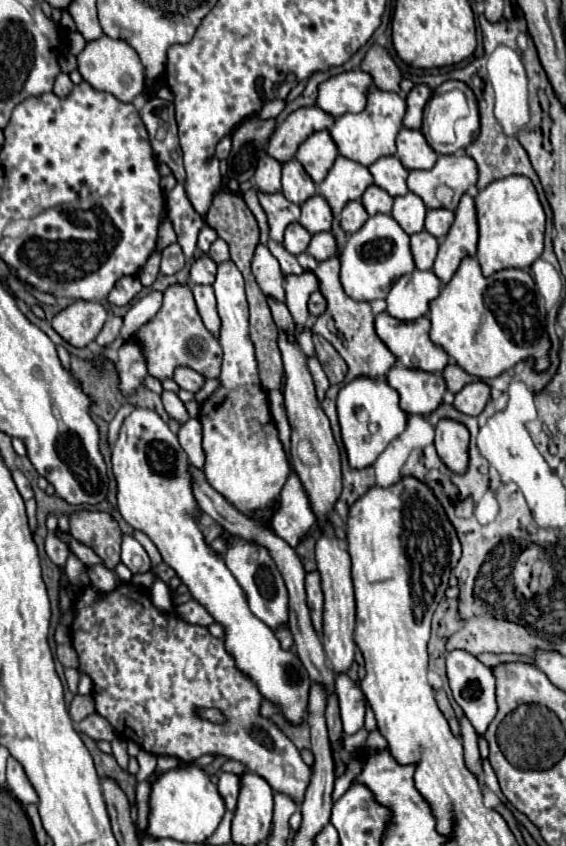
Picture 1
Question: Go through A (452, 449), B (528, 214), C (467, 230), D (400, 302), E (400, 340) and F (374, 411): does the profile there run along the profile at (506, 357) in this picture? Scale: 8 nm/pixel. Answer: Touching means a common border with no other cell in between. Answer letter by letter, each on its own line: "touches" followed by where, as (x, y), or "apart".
A: apart
B: touches (498, 270)
C: touches (457, 267)
D: touches (433, 299)
E: touches (435, 342)
F: apart

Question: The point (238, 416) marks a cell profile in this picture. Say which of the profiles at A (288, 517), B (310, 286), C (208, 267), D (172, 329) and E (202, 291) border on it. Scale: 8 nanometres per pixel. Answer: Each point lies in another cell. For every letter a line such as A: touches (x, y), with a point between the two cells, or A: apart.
A: touches (279, 499)
B: apart
C: touches (215, 274)
D: touches (221, 357)
E: touches (216, 310)

